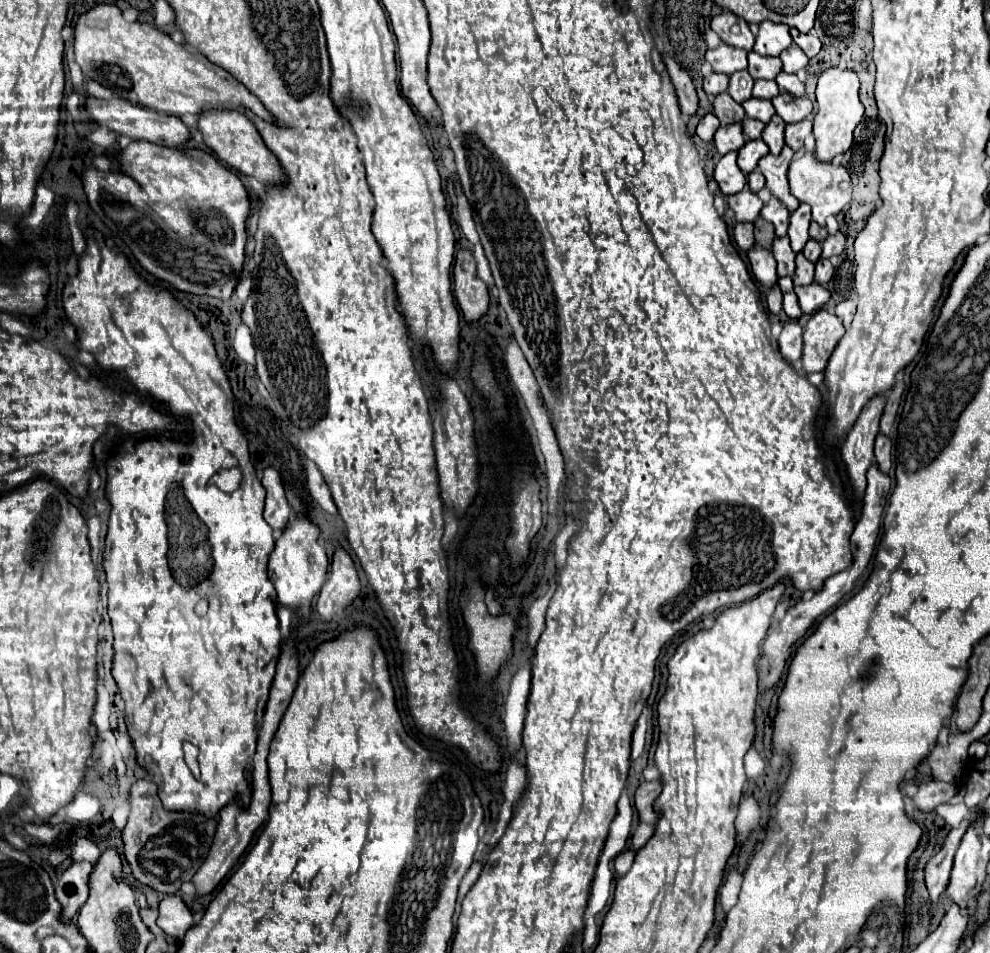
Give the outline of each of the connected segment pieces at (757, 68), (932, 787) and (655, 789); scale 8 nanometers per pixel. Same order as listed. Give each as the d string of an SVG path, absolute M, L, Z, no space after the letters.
M751 52L749 54L749 74L759 80L775 80L777 74L781 72L781 60L779 58L765 58L765 56L759 56L757 52Z
M931 780L931 782L925 782L925 784L919 786L919 792L915 794L913 802L915 802L915 806L917 806L919 810L931 812L931 810L935 810L939 804L949 802L955 794L957 794L957 784Z
M643 782L637 792L635 792L635 808L639 822L645 824L655 824L657 814L653 812L653 800L661 794L661 784L659 782Z

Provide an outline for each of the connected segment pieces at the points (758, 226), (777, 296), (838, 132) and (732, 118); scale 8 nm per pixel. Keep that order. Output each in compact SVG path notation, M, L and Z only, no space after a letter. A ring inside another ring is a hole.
M757 218L757 220L755 220L755 242L757 242L757 246L761 246L761 248L765 248L765 250L771 250L773 238L775 238L773 224L765 222L763 218Z
M773 288L773 292L767 290L767 308L771 314L781 312L781 290L779 288Z
M829 68L819 76L819 82L817 82L819 110L817 110L815 120L813 120L813 134L817 140L817 148L815 148L817 160L831 162L835 156L839 156L847 148L851 148L853 130L863 116L863 104L861 104L857 92L859 92L859 78L851 70Z
M727 92L715 96L713 100L713 112L715 116L723 122L723 124L733 124L733 122L741 122L745 118L745 110L741 104L737 104Z

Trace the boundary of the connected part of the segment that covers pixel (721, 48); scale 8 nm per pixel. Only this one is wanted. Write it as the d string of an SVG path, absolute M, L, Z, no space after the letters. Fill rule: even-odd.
M719 44L717 48L707 50L705 60L711 64L713 72L723 72L727 76L747 68L747 52L741 52L739 48L727 44Z

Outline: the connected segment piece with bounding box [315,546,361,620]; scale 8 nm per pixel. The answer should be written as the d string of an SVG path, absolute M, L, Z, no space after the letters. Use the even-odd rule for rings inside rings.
M337 546L333 554L329 576L321 588L321 594L315 606L317 612L321 614L323 620L337 618L345 610L345 606L359 594L359 590L361 586L359 586L355 564L349 552Z

